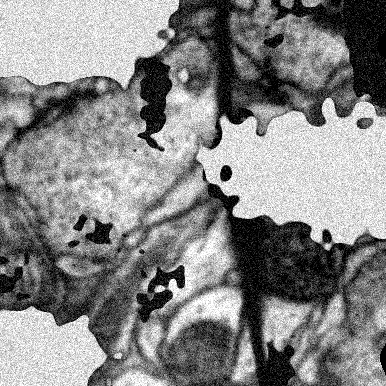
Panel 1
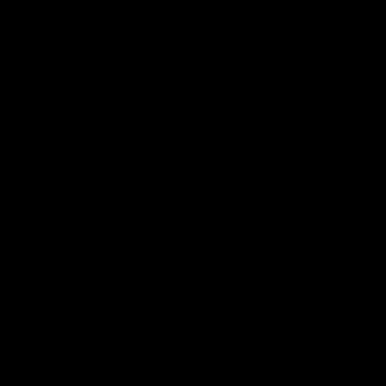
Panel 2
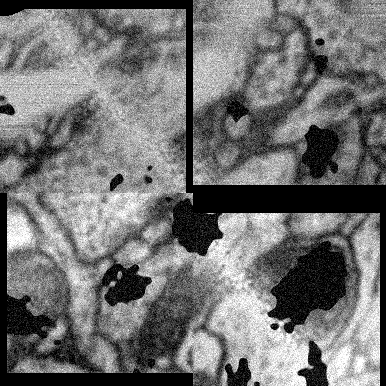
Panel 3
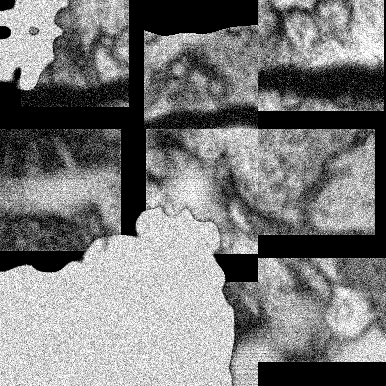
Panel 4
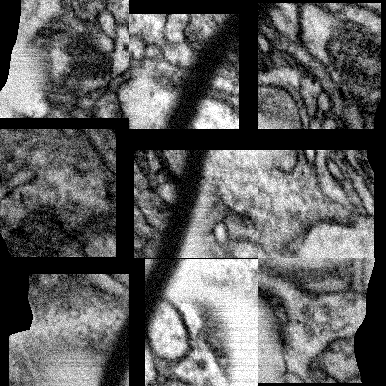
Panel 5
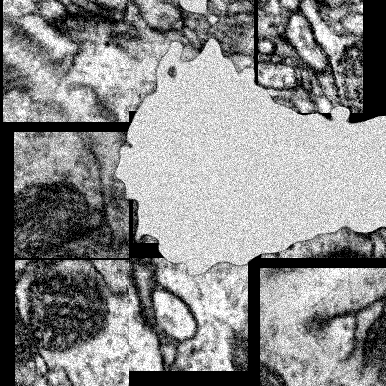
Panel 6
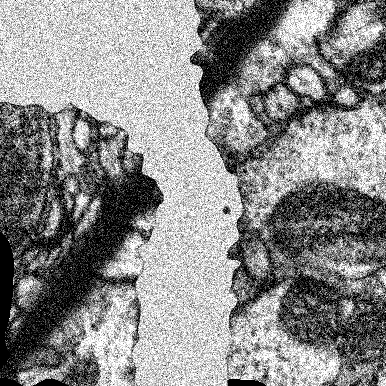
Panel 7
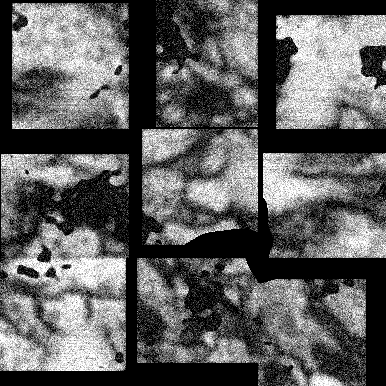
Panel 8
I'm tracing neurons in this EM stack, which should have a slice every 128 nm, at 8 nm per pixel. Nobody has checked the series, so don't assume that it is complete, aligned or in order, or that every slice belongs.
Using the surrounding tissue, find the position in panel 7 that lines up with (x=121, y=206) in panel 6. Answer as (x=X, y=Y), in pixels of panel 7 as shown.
(x=250, y=198)

